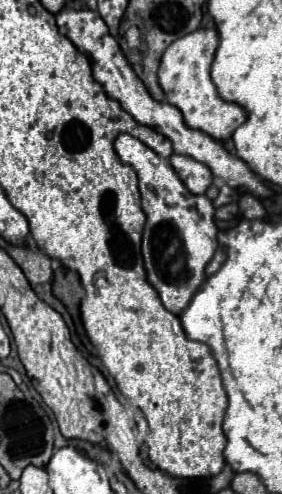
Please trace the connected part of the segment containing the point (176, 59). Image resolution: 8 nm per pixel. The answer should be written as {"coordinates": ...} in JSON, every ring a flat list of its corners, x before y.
{"coordinates":[[216,27,196,29,184,37,176,39,172,45,168,45,168,49,162,55,160,69,158,69,158,81,166,93,168,103,182,111,188,127,200,129,200,131,208,133,210,137,224,141,236,131,236,127,240,127,248,119,248,115,240,105,224,101,216,93,216,85,210,79,210,65,214,61,216,49,218,49]]}

